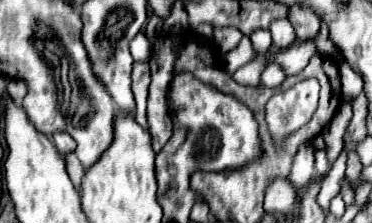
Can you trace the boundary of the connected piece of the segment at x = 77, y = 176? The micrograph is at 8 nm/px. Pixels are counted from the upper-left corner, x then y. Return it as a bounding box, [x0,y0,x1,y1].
[65,153,85,189]

